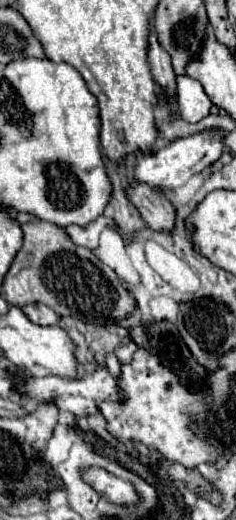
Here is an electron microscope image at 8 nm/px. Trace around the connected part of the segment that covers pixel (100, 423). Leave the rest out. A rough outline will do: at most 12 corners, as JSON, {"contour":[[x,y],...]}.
{"contour":[[100,412],[87,418],[91,429],[112,447],[116,438],[106,429],[106,421]]}

